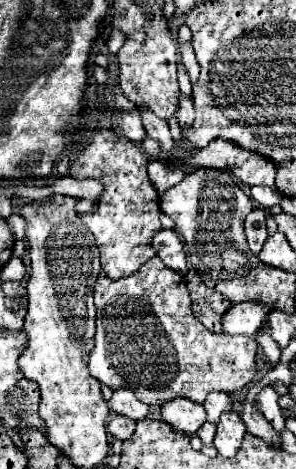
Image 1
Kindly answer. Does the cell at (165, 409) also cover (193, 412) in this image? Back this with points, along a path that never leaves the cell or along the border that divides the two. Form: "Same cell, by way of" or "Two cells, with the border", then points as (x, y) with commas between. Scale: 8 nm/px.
Same cell, by way of (194, 414)

